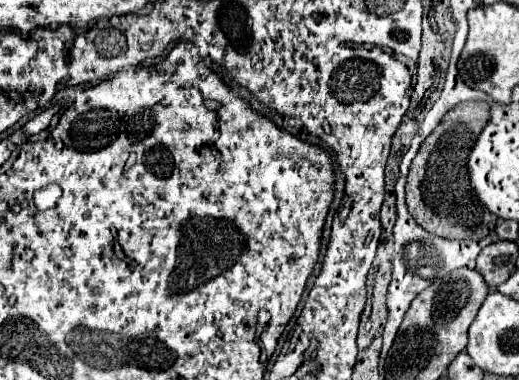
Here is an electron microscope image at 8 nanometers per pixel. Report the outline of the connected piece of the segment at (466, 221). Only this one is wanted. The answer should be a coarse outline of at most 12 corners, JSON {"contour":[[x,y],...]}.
{"contour":[[486,102],[454,106],[406,178],[414,220],[446,240],[482,240],[498,218],[466,180]]}

